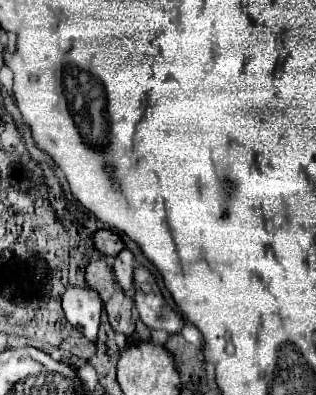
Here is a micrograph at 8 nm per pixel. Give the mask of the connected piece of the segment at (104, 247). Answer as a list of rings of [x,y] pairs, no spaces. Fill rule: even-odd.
[[[98,230],[94,236],[96,248],[106,256],[116,256],[124,248],[124,240],[112,230]]]

